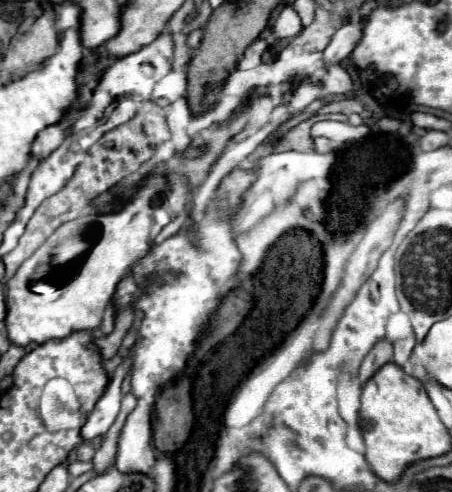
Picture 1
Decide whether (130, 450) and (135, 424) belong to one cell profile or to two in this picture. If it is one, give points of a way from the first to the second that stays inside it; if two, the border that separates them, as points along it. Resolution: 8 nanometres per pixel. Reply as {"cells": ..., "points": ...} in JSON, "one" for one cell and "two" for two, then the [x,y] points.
{"cells":"one","points":[[133,437]]}

